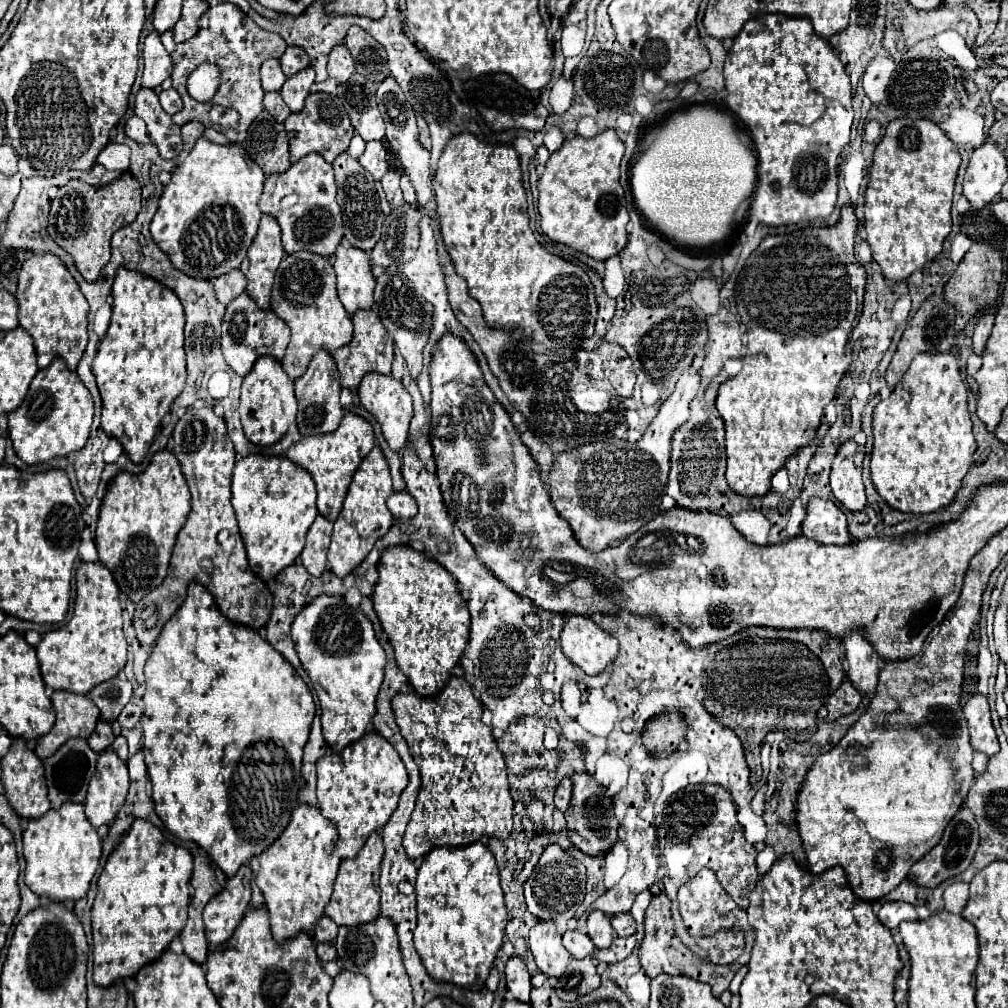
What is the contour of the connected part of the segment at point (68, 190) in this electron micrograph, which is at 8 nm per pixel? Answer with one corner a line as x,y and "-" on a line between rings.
125,171
117,181
105,187
93,187
73,179
51,201
47,233
59,247
63,247
73,257
75,267
79,269
83,279
93,283
97,281
101,269
109,263
113,233
133,223
139,211
141,211
141,185
129,171

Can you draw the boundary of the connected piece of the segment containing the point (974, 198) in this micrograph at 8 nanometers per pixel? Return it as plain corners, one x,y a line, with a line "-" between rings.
987,141
985,145
977,147
971,155
963,179
963,195
967,197
973,209
981,209
999,195
1005,177
1007,177
1005,155
997,145

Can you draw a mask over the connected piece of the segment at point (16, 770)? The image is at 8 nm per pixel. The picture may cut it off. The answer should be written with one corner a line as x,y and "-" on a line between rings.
15,737
11,741
9,753
1,759
1,783
5,787
7,801
17,811
19,817
39,819
43,813
47,813
51,809
51,803
47,797
45,775
43,775
43,763
31,749
27,749
27,745
21,737

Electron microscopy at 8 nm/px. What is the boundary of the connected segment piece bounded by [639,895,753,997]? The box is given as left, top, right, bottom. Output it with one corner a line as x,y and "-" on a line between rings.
655,895
651,905
647,907
645,911
645,937
643,937
643,943
639,947
639,961
641,961
641,967
643,971
655,979
657,975
661,973
667,973
667,975
687,975
687,977
693,977
697,981
703,981
707,985
711,985
713,989
713,995
715,997
721,997
721,993
725,989
729,989
729,983
735,975
735,971
743,965
749,963
749,957
751,957
751,945
753,945
753,937
747,935
747,947
743,951
743,955
737,959
735,965
725,965
725,967
711,967
705,959
699,959
697,955
689,953
687,947
683,947
681,939
675,935
675,929
673,929
673,919
669,915
669,911
661,909
661,913
657,913
657,901
669,901
667,895

